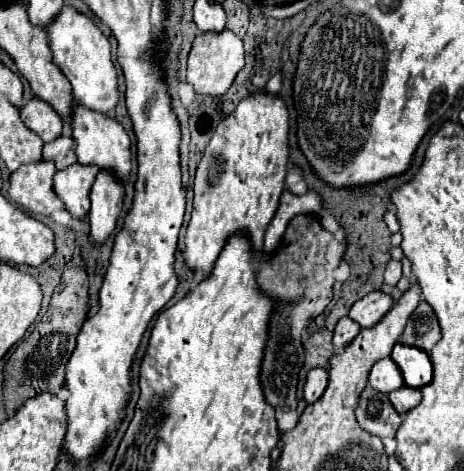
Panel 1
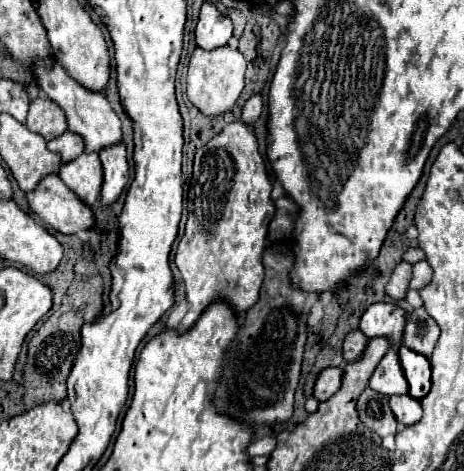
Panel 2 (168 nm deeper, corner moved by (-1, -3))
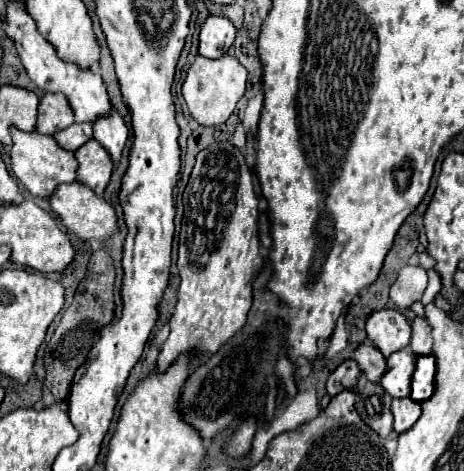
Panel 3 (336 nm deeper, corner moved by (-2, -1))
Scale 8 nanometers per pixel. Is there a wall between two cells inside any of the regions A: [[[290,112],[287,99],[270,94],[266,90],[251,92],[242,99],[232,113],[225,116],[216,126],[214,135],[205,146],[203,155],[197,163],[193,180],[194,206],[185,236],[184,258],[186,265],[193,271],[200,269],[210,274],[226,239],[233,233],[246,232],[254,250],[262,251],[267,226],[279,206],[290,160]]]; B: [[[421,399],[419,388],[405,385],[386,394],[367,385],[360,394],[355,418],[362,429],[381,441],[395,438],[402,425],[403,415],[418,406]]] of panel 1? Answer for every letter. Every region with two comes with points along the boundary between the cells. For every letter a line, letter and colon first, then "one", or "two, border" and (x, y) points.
A: one
B: two, border (388, 394), (389, 402), (402, 416)

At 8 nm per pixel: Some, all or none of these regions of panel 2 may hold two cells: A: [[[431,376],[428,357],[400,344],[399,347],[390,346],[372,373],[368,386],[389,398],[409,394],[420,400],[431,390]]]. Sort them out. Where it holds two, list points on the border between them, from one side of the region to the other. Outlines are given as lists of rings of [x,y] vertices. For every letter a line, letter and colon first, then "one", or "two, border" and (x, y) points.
A: two, border (398, 347), (398, 358), (406, 378), (408, 393)

